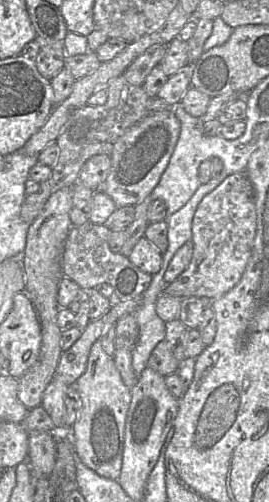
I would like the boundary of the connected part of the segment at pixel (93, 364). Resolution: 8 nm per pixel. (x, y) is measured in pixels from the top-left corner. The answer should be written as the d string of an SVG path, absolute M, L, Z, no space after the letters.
M99 340L93 343L85 372L75 387L81 397L81 408L71 430L74 452L77 458L98 475L118 480L123 458L124 430L131 401L131 391L115 366L113 357L102 349Z

